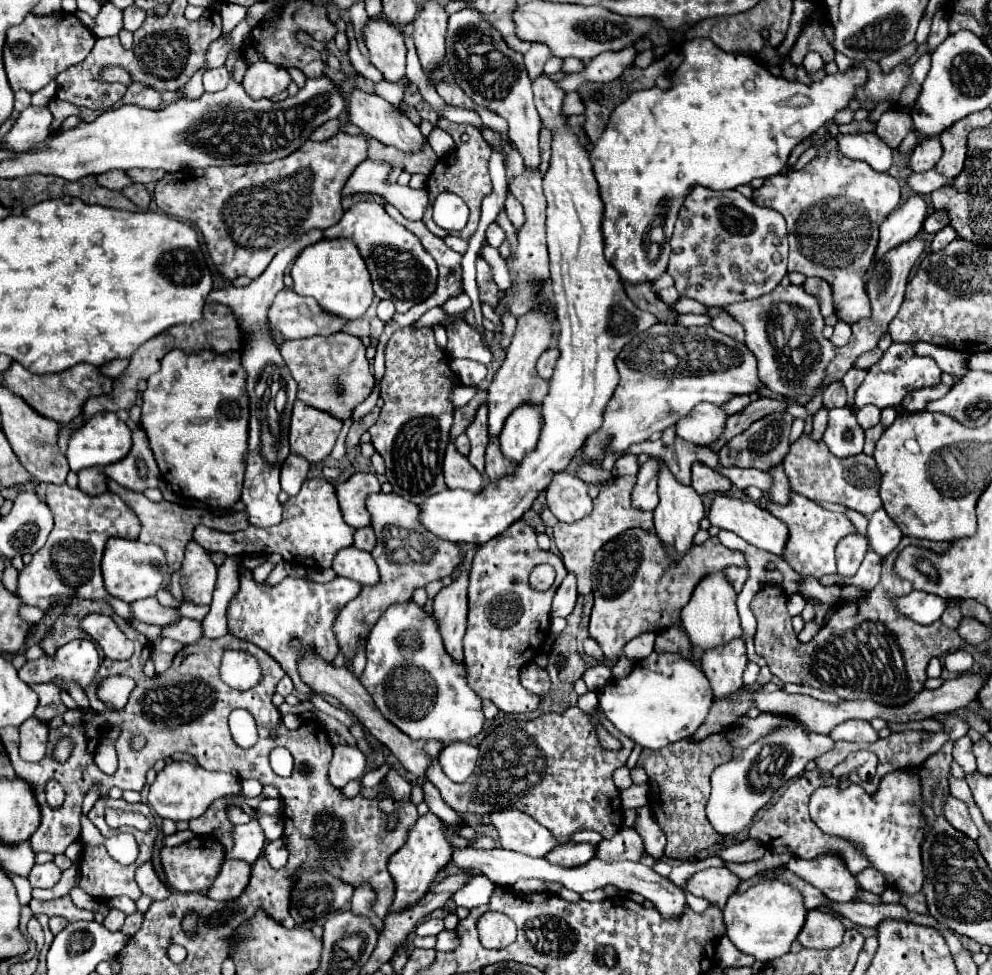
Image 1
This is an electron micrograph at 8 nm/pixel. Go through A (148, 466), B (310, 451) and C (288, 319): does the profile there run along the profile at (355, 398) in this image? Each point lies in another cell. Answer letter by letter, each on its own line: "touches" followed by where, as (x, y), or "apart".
A: apart
B: touches (320, 410)
C: touches (314, 336)

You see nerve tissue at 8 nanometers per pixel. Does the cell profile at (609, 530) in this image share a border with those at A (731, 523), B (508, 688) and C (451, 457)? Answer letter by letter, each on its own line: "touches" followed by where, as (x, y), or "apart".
A: apart
B: touches (562, 562)
C: apart

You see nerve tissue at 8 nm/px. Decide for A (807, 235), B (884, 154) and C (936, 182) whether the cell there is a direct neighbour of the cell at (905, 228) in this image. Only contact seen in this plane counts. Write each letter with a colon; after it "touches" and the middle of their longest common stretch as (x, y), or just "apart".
A: touches (878, 231)
B: apart
C: touches (921, 194)

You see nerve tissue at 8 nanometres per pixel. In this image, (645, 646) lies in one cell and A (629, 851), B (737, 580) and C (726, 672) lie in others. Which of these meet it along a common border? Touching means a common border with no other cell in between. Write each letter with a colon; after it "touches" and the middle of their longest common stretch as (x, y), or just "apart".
A: apart
B: apart
C: apart

